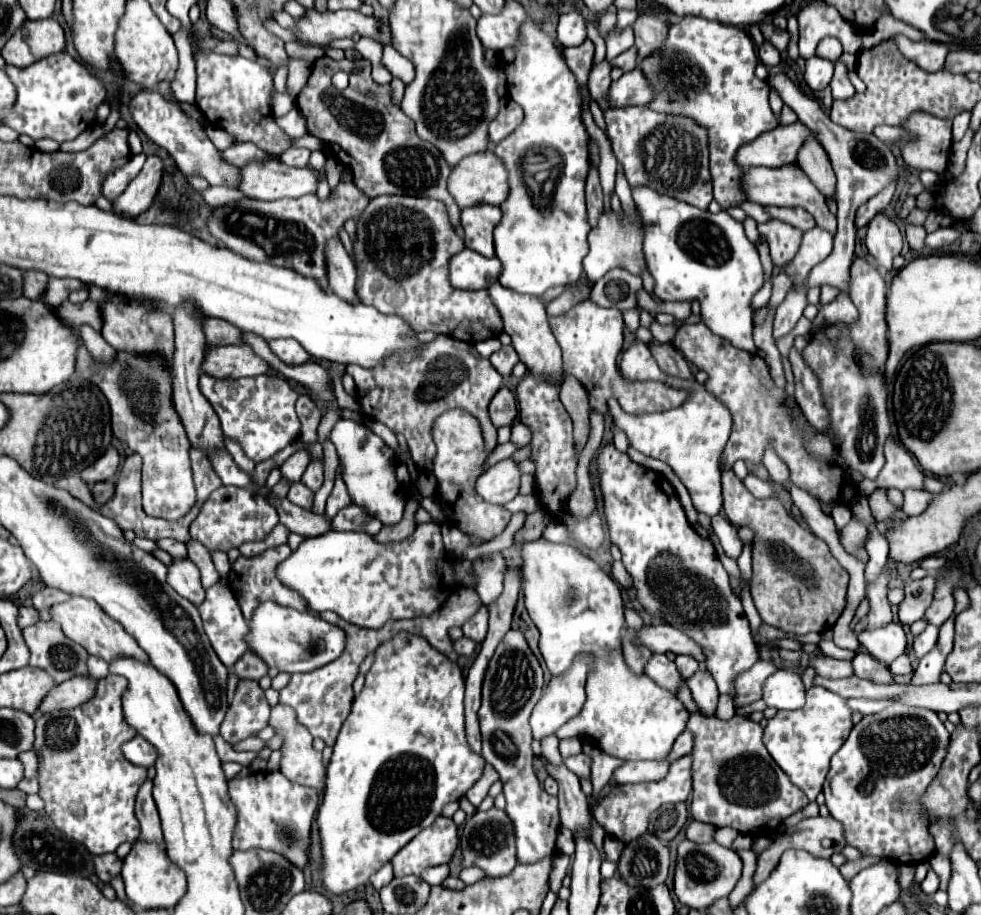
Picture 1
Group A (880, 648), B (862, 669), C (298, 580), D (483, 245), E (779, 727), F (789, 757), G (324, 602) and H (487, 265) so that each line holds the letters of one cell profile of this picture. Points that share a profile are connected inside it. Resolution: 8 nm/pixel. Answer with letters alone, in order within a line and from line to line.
A
B
C G
D
E F
H

